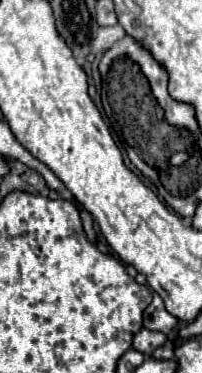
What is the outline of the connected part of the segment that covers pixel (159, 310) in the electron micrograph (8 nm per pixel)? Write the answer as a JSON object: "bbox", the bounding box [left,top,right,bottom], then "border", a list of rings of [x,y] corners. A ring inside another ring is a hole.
{"bbox":[143,294,177,334],"border":[[[153,294],[153,302],[145,308],[143,326],[149,330],[159,330],[163,334],[169,334],[177,326],[177,318],[165,310],[163,298],[159,294]]]}

